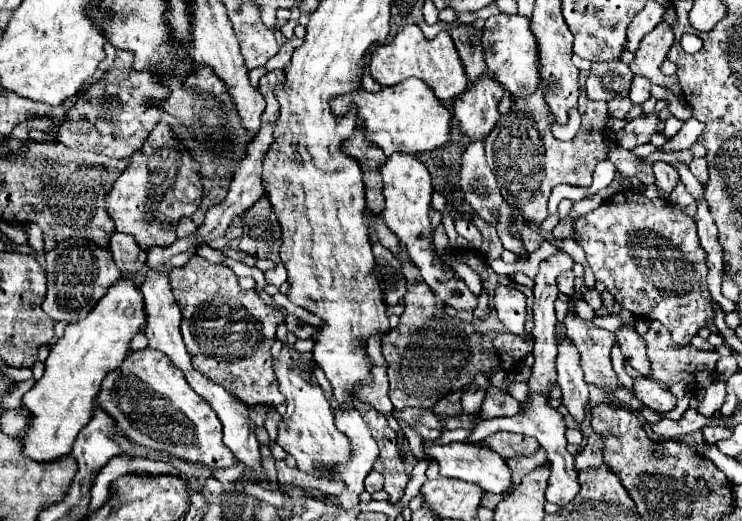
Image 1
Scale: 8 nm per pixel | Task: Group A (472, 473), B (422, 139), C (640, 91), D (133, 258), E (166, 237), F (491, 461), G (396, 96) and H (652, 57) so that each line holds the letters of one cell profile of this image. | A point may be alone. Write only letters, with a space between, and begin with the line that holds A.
A F
B G
C
D
E
H

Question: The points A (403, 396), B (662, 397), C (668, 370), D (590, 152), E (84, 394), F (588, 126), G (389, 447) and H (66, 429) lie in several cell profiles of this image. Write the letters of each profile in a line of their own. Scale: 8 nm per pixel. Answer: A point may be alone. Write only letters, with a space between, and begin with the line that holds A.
A
B
C
D F
E H
G

